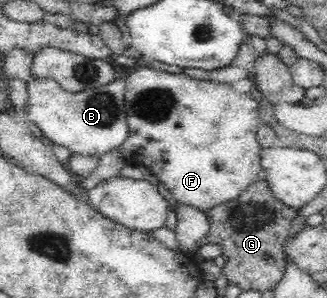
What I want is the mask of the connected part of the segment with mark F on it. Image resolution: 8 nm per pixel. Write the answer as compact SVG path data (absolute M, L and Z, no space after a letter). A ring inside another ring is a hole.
M140 68L125 79L125 110L130 134L119 147L127 164L144 166L163 182L176 202L206 212L234 200L259 180L261 158L256 134L262 117L259 104L250 94L239 93L224 82L194 79L184 74L169 74Z

